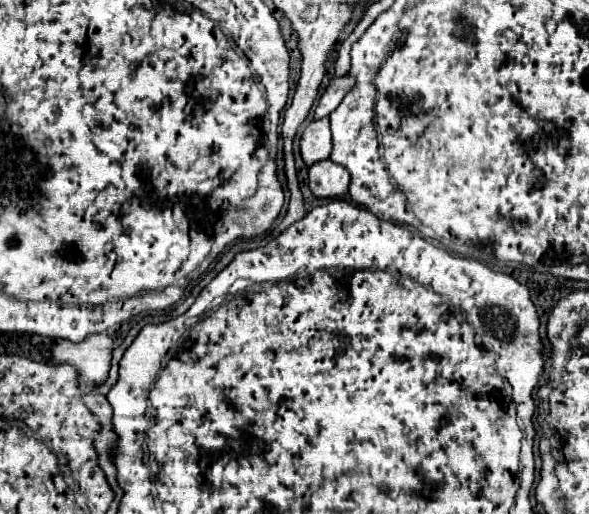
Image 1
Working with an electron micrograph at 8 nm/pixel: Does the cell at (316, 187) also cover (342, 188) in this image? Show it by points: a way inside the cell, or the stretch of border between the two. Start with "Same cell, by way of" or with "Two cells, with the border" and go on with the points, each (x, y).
Same cell, by way of (329, 187)

